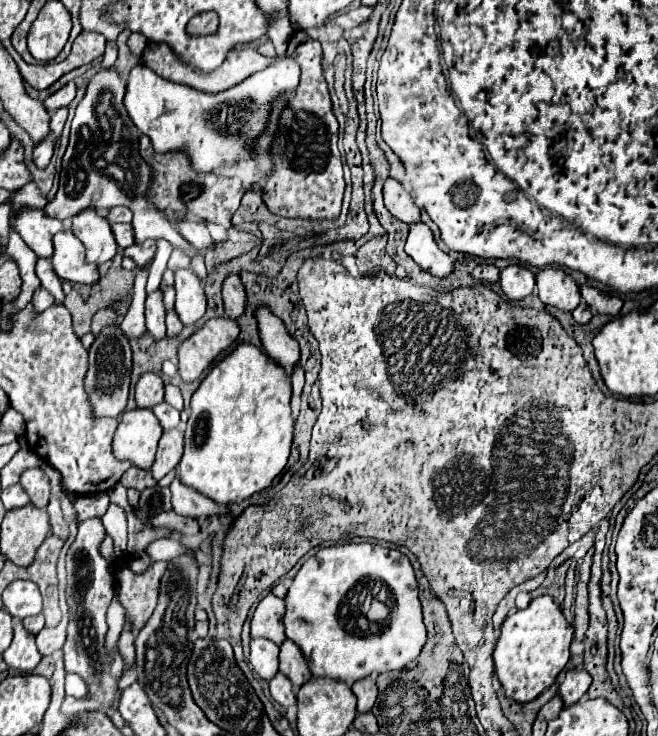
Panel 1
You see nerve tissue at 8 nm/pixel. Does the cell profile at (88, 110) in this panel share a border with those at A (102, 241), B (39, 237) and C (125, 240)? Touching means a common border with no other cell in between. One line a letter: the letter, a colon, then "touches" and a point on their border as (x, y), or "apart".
A: touches (84, 210)
B: touches (54, 217)
C: touches (132, 232)

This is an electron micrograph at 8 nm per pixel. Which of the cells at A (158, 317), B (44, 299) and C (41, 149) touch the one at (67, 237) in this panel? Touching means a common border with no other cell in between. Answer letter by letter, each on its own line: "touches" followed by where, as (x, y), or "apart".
A: apart
B: apart
C: apart

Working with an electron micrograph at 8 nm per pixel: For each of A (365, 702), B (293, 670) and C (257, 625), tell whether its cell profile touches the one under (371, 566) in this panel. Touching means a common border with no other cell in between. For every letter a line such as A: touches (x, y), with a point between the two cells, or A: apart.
A: touches (363, 679)
B: touches (301, 654)
C: touches (282, 619)

